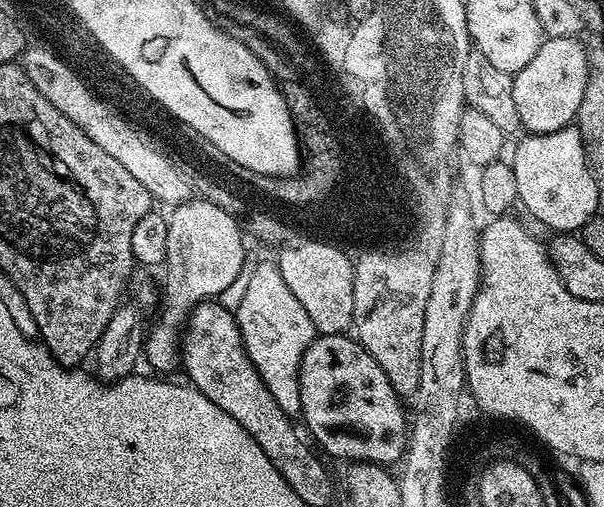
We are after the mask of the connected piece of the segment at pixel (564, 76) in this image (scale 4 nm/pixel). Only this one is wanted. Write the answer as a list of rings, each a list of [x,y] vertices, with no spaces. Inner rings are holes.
[[[578,37],[543,38],[540,49],[536,49],[536,57],[532,57],[524,69],[513,72],[513,76],[512,97],[516,100],[516,113],[520,113],[522,127],[531,135],[556,133],[577,120],[580,101],[584,101],[584,85],[588,81],[586,44]]]

